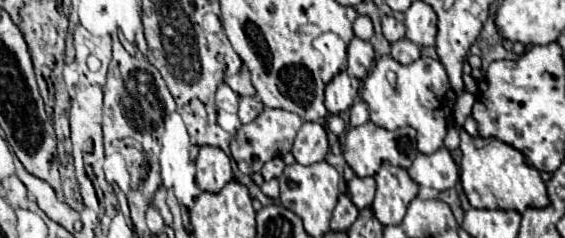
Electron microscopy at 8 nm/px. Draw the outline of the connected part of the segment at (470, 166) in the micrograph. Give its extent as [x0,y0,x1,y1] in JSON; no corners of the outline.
[460,128,549,213]

